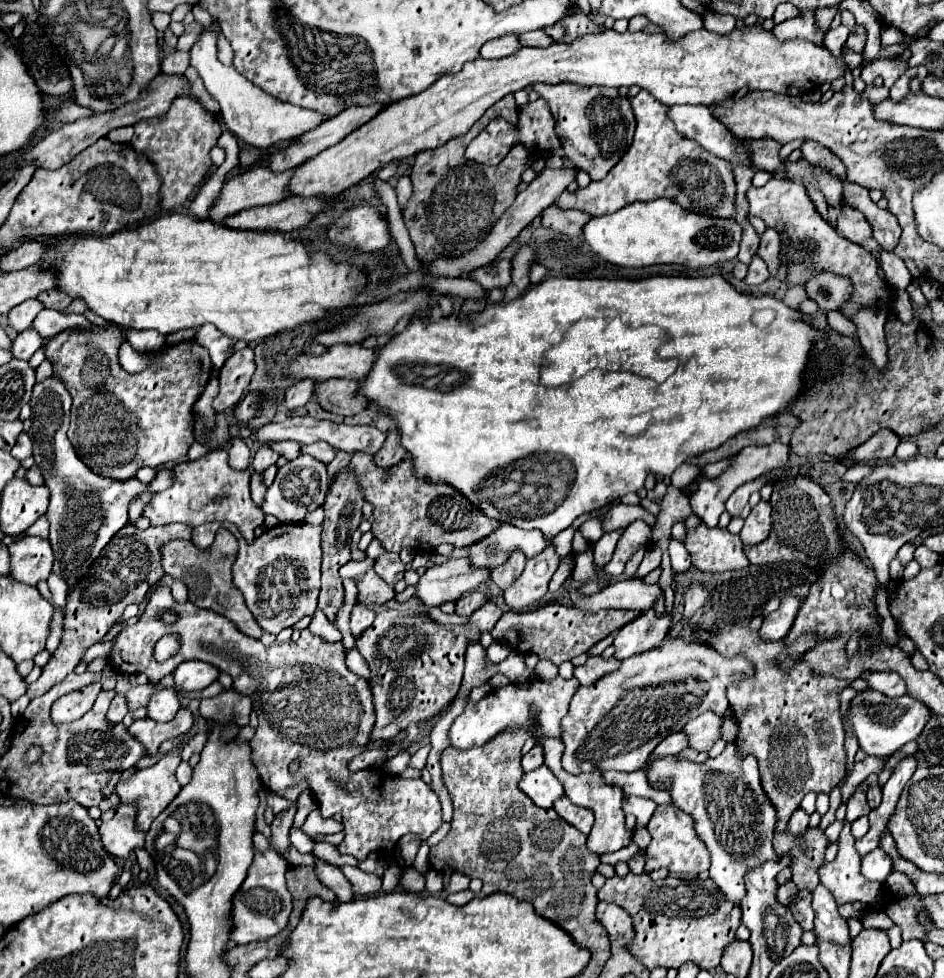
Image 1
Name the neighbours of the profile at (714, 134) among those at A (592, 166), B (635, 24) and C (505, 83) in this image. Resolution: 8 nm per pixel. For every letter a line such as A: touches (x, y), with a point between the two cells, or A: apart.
A: apart
B: apart
C: touches (689, 103)

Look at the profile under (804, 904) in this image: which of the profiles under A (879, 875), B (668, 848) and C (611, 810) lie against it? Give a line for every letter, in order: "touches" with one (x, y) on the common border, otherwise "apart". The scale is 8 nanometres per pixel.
A: apart
B: apart
C: apart

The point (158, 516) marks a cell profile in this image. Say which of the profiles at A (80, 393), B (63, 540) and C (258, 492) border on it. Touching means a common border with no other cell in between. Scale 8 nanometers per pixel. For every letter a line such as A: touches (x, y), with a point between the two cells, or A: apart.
A: touches (179, 461)
B: touches (171, 485)
C: touches (249, 491)

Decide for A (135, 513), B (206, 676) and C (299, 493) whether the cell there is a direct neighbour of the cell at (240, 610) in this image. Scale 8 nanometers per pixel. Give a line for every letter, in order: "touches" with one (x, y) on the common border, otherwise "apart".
A: apart
B: apart
C: apart

